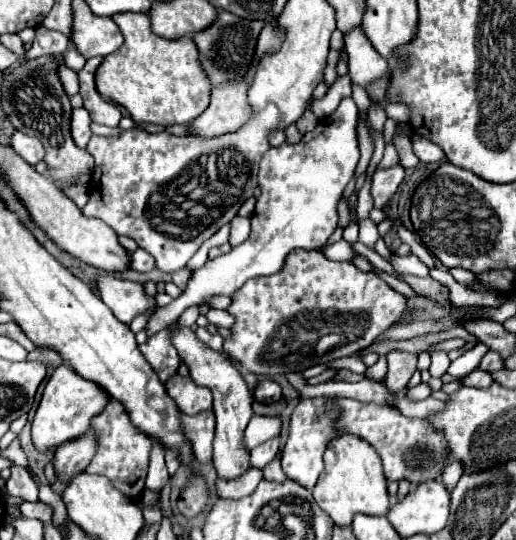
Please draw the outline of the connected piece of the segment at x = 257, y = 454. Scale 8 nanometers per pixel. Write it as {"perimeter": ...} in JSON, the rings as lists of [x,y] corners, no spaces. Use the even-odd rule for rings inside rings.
{"perimeter":[[[273,439],[271,443],[263,443],[255,449],[251,449],[251,465],[257,469],[263,469],[271,463],[271,459],[277,455],[279,451],[279,439]]]}

